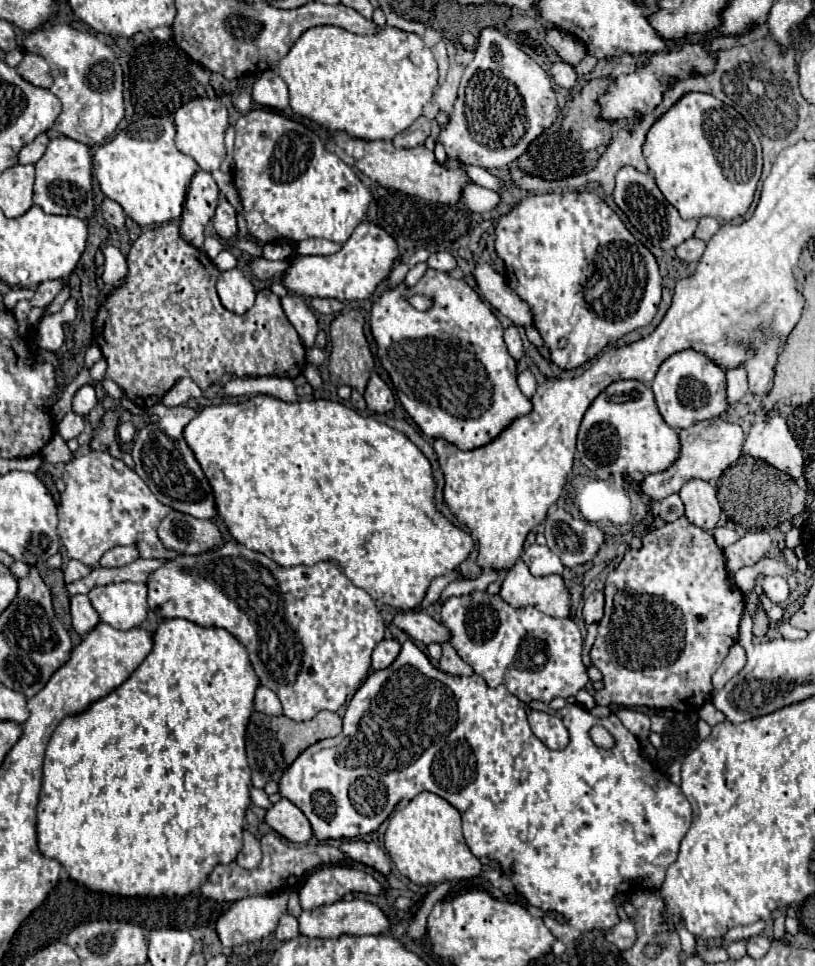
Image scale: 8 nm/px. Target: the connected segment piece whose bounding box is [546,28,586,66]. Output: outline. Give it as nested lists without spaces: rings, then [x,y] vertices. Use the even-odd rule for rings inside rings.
[[[554,28],[554,30],[550,30],[550,32],[546,34],[546,42],[548,42],[548,44],[556,50],[556,54],[558,54],[564,62],[568,62],[570,66],[576,66],[576,64],[584,58],[584,54],[586,54],[584,42],[580,42],[580,40],[574,38],[572,34],[562,32],[562,30],[558,30],[558,28]]]

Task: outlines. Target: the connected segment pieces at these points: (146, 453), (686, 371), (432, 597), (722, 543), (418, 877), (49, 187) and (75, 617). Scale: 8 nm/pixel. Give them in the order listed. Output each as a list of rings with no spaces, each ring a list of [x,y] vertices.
[[[176,406],[170,408],[164,418],[158,422],[150,422],[144,426],[144,430],[138,430],[134,442],[132,442],[132,460],[136,474],[146,482],[146,486],[152,490],[152,494],[166,506],[190,514],[194,518],[218,518],[218,508],[214,500],[214,490],[210,488],[210,482],[206,480],[206,474],[202,472],[198,460],[194,458],[194,452],[184,440],[184,428],[186,424],[196,416],[196,412],[188,406]]]
[[[682,350],[664,360],[652,382],[652,390],[664,422],[674,430],[690,428],[700,420],[724,416],[728,410],[724,370],[694,350]]]
[[[454,570],[443,577],[438,577],[432,580],[428,588],[428,592],[424,597],[424,600],[418,606],[418,609],[425,608],[438,601],[443,589],[453,581],[468,580],[468,577],[464,577],[459,571]]]
[[[716,528],[714,530],[714,540],[722,550],[726,550],[730,544],[740,540],[740,534],[734,532],[734,530],[728,530],[728,528]]]
[[[422,792],[402,810],[392,812],[384,834],[384,847],[400,874],[420,886],[474,878],[482,870],[478,858],[464,842],[458,810],[432,792]]]
[[[58,136],[48,142],[46,154],[36,162],[34,204],[38,204],[46,214],[76,216],[80,220],[88,220],[94,214],[96,202],[92,190],[92,156],[86,144],[68,136]]]
[[[76,594],[70,598],[70,604],[72,604],[72,626],[74,630],[86,638],[86,634],[98,626],[100,622],[100,616],[98,612],[92,608],[88,596],[84,594]]]

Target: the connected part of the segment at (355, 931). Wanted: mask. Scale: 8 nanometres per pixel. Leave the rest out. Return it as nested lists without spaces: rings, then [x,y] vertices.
[[[354,898],[350,902],[340,900],[336,904],[330,906],[320,906],[314,910],[304,910],[298,918],[300,922],[300,934],[308,936],[308,938],[338,938],[338,936],[362,936],[362,934],[380,934],[388,928],[388,918],[384,916],[384,912],[366,900]]]

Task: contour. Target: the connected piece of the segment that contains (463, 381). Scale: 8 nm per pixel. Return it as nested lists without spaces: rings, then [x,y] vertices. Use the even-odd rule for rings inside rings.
[[[428,268],[412,290],[398,286],[396,290],[386,290],[374,302],[370,328],[378,344],[378,358],[382,366],[388,370],[392,384],[412,402],[408,404],[408,414],[428,438],[444,438],[460,450],[472,450],[488,444],[512,420],[530,412],[530,400],[516,384],[516,360],[508,354],[502,340],[504,330],[490,306],[486,306],[464,280],[454,280],[444,272]],[[414,294],[432,296],[434,306],[426,312],[418,312],[408,304],[408,298]]]

